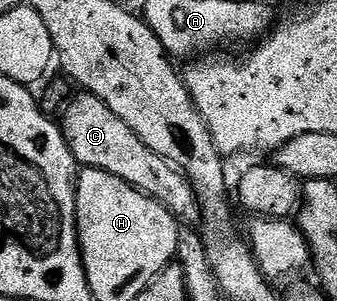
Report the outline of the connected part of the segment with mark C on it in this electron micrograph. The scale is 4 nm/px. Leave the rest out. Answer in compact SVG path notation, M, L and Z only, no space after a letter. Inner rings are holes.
M81 91L78 94L63 109L65 142L71 147L78 166L107 171L167 207L182 222L200 222L201 208L197 206L197 196L185 174L167 159L155 155L155 151L151 151L151 147L147 147L147 143L143 143L143 139L139 139L139 135L135 135L135 131L131 131L123 119L119 119L119 115L115 115L115 111L103 103L103 99L94 93Z

